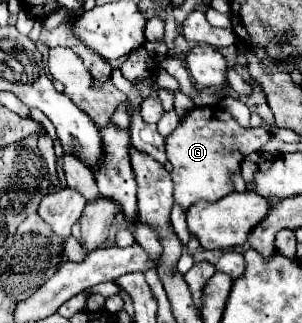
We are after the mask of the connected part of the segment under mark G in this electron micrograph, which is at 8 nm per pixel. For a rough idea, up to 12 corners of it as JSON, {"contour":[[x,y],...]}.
{"contour":[[195,107],[165,141],[187,209],[231,193],[231,167],[269,141]]}

